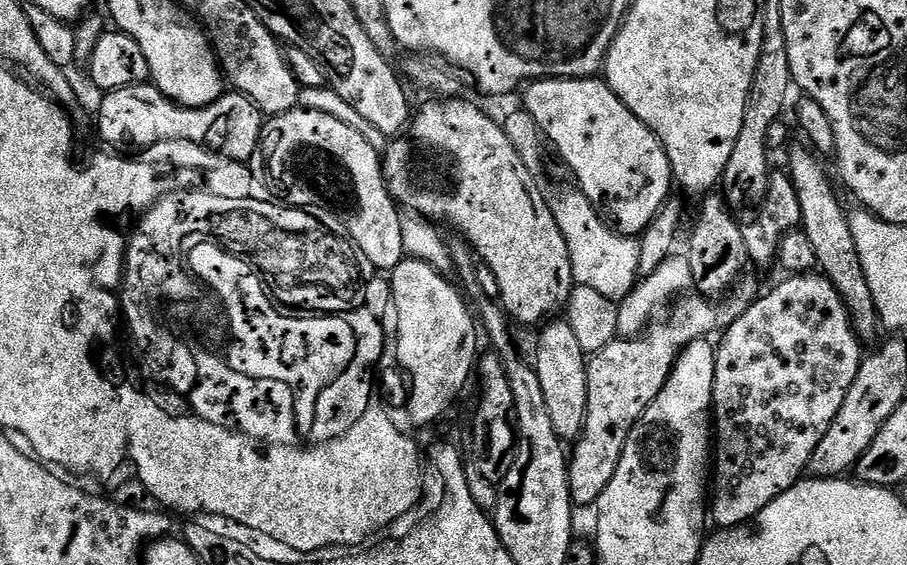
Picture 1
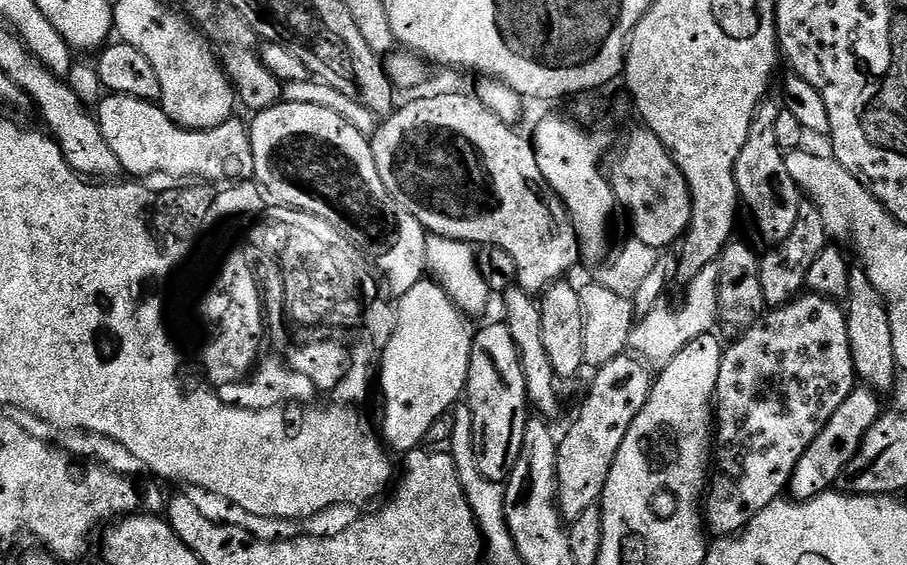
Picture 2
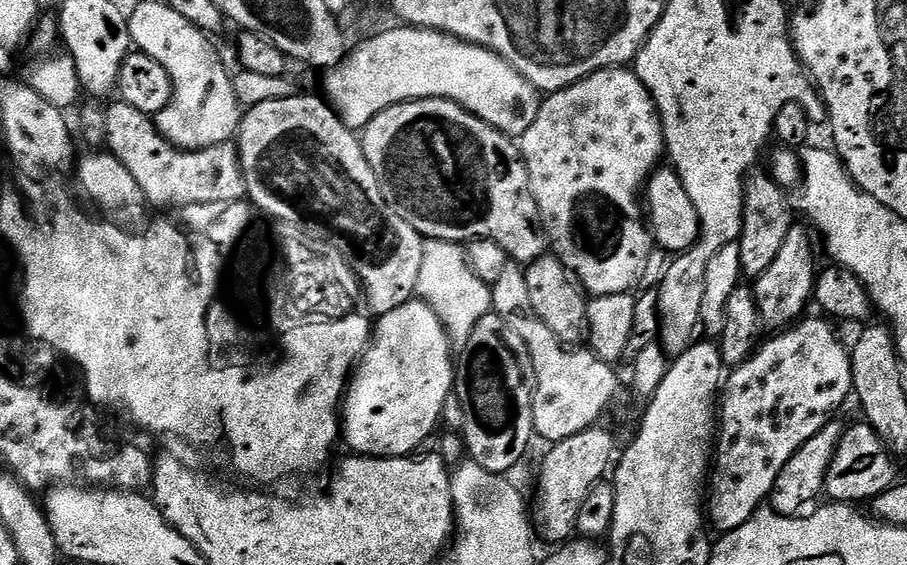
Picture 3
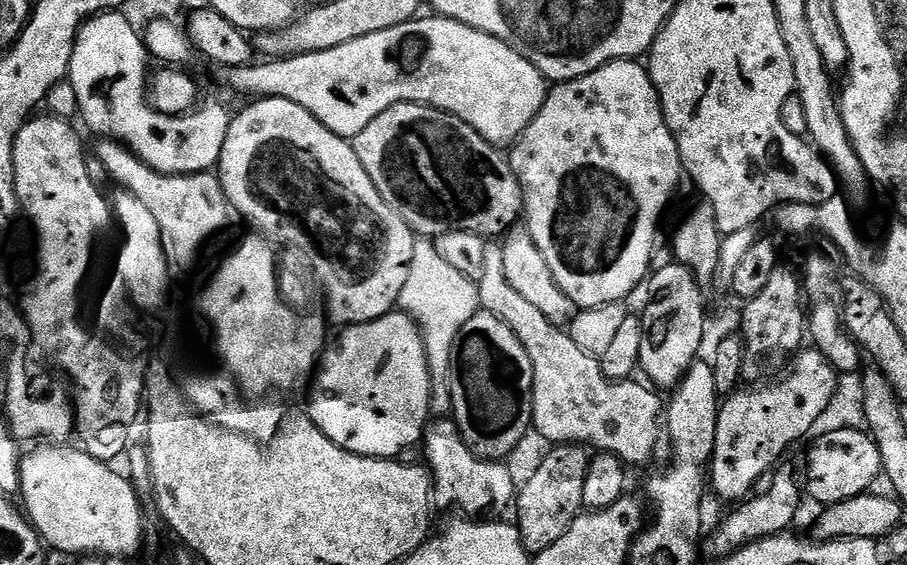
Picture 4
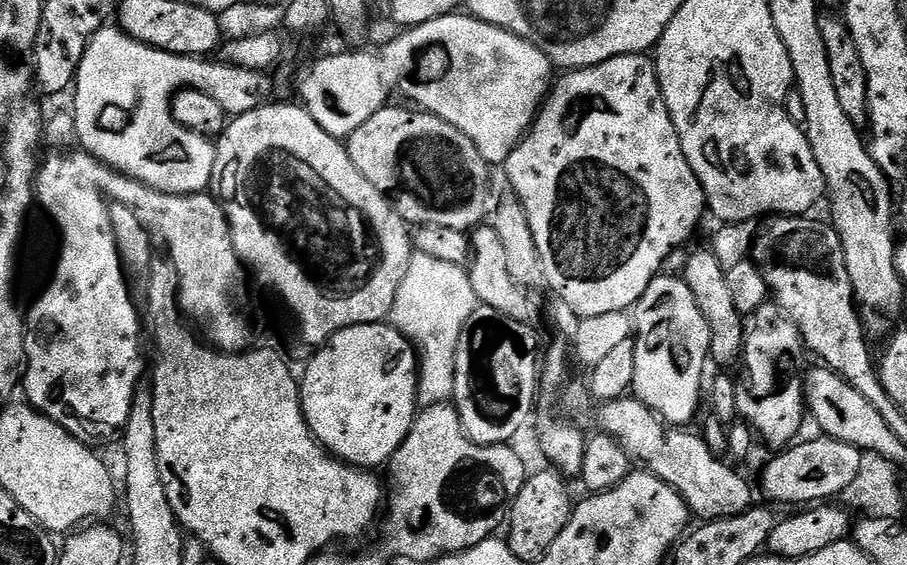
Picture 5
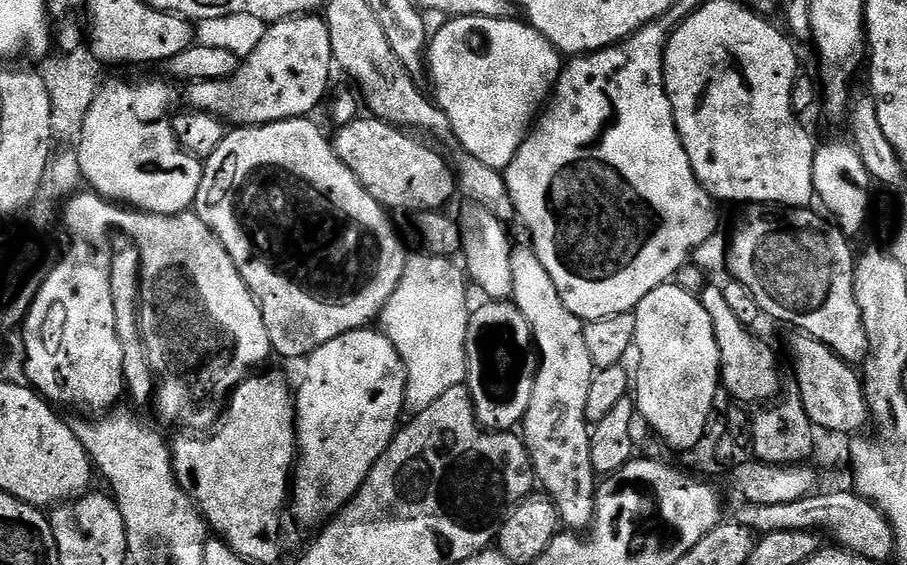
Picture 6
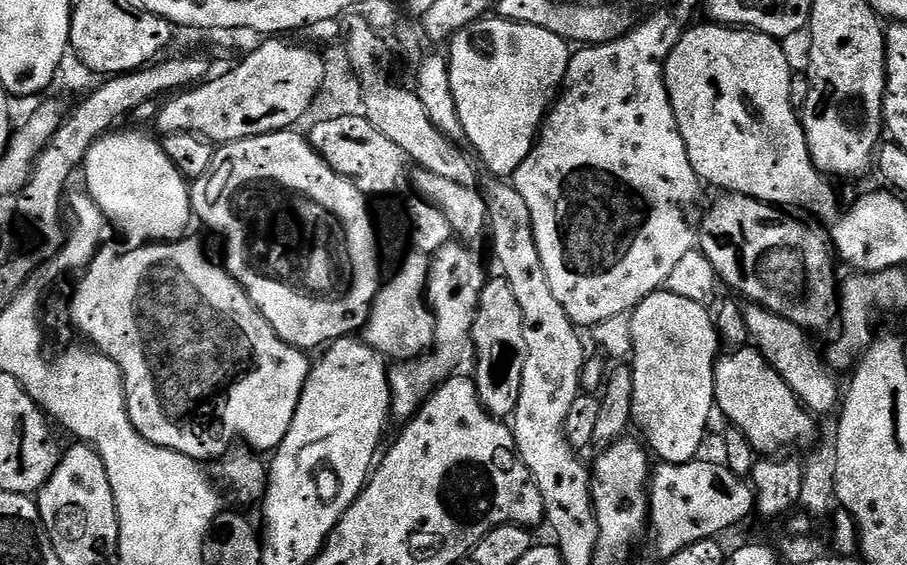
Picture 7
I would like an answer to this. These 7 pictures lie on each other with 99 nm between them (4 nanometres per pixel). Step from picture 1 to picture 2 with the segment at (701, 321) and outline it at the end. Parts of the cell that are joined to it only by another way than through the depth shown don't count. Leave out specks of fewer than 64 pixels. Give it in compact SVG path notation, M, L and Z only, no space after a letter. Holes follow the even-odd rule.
M632 354L599 365L595 372L580 417L569 426L564 437L559 437L556 445L556 499L560 515L568 522L576 520L590 506L601 503L618 446L622 446L626 430L630 430L642 406L646 406L654 379L653 373Z

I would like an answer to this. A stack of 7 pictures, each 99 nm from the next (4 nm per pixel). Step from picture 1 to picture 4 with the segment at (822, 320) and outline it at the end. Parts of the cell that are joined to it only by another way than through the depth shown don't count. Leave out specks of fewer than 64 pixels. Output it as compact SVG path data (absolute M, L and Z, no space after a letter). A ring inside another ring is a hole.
M808 346L797 352L788 370L784 388L736 390L719 405L716 448L710 461L710 488L722 499L736 500L732 502L749 499L754 492L752 487L781 463L780 455L791 444L805 439L810 426L834 398L838 373L819 348Z

